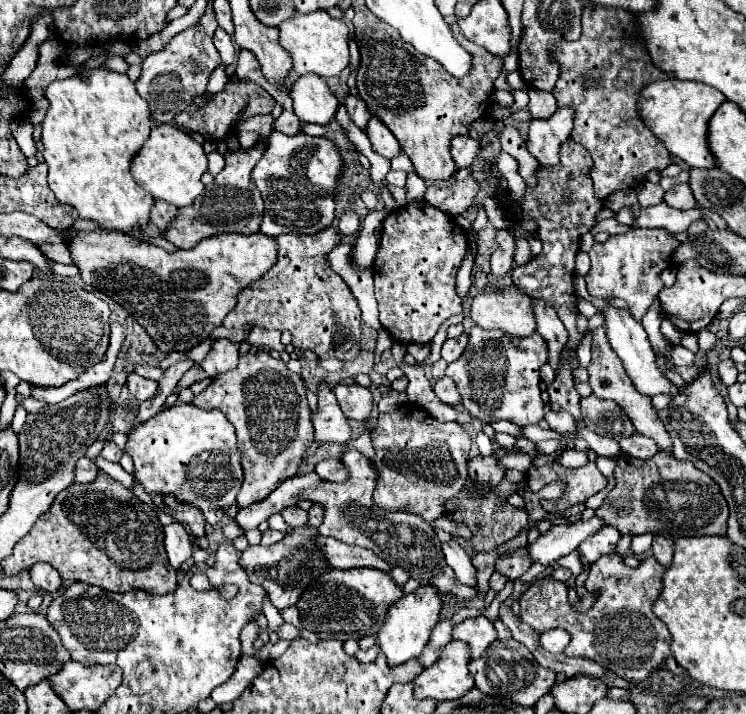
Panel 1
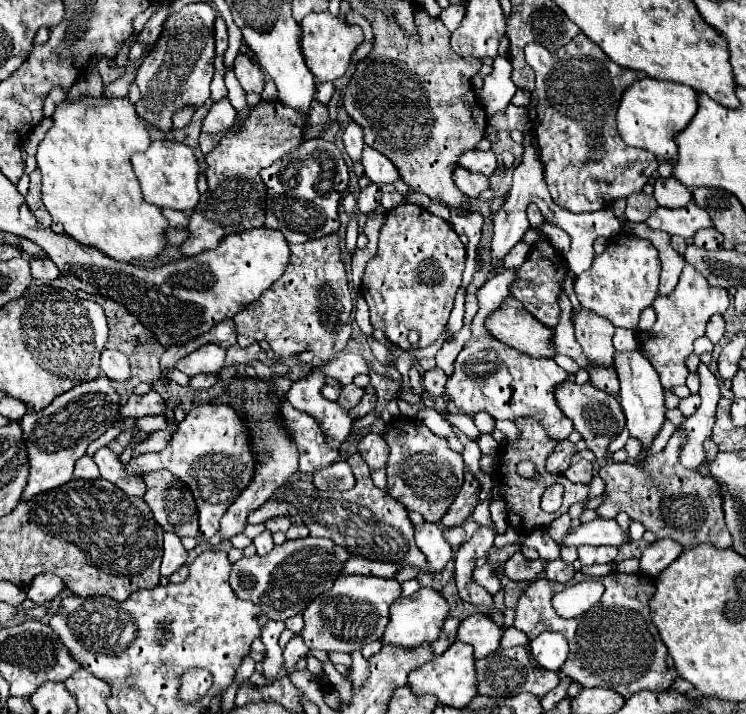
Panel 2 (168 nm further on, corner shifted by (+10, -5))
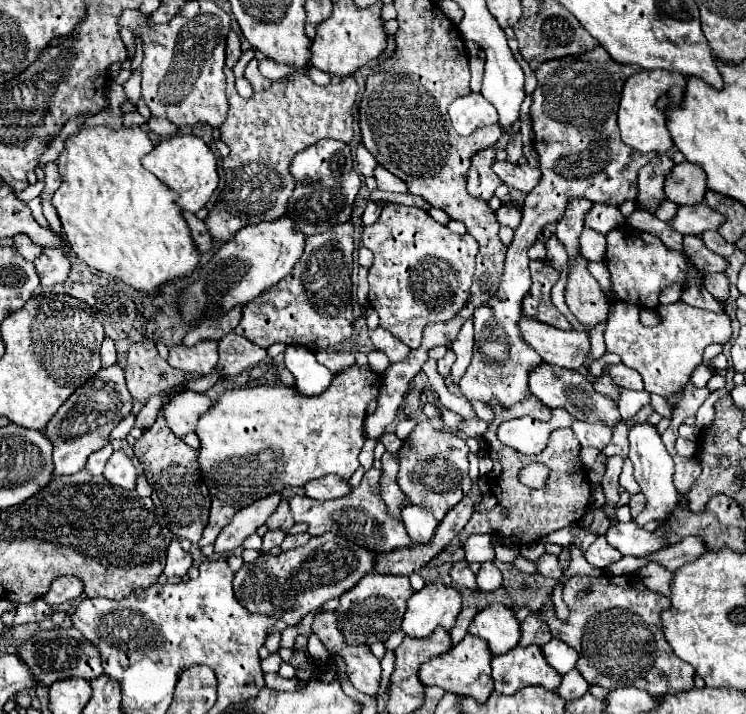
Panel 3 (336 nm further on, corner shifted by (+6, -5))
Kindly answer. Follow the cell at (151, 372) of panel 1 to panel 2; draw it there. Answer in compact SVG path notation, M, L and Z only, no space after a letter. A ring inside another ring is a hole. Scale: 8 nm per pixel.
M104 350L100 358L102 372L116 382L126 382L130 378L130 364L128 358L118 350Z

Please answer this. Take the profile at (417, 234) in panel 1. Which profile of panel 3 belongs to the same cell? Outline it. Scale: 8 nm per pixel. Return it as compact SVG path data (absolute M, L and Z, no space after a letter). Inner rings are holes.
M386 204L376 224L364 226L362 244L374 254L368 302L378 312L380 326L408 348L420 346L426 324L454 318L468 300L478 242L470 234L450 232L426 210Z

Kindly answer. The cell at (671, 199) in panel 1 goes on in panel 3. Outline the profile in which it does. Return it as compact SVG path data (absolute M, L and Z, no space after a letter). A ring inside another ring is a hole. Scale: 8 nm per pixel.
M692 162L676 164L666 180L666 196L678 206L704 202L706 190L706 172Z

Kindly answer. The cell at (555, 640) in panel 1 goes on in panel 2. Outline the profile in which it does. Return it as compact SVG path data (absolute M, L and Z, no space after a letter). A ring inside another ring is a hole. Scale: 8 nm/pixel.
M542 632L530 642L530 650L540 666L558 672L568 656L568 642L558 632Z

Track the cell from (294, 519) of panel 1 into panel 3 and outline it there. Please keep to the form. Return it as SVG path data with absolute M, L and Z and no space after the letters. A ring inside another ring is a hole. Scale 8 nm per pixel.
M282 500L278 504L274 514L268 518L266 526L268 526L268 530L284 530L284 532L288 532L294 526L294 518L290 514L290 506L286 500Z

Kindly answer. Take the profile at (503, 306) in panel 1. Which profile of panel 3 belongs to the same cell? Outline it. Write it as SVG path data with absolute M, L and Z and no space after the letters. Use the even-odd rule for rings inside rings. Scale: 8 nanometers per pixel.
M520 320L520 330L524 340L542 356L542 360L578 370L586 356L590 354L590 338L586 332L570 330L562 332L550 328L548 324L538 324L538 320Z

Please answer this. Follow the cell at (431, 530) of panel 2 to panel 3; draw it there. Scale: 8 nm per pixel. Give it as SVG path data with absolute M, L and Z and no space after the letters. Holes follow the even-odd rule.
M406 504L402 510L402 522L406 526L408 536L414 542L428 542L434 536L434 530L438 526L436 518L426 506L416 506L416 504Z

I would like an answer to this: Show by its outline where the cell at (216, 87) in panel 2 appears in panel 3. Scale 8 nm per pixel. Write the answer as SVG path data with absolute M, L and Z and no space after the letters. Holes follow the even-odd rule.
M224 68L226 74L226 96L228 96L228 118L226 124L220 128L220 138L230 146L230 156L224 158L224 188L220 190L214 208L210 210L206 218L206 226L214 240L230 240L238 230L250 224L258 224L262 220L272 220L288 210L288 200L292 196L292 190L296 186L294 176L290 174L290 164L292 158L308 148L310 144L318 142L320 138L334 138L340 142L350 144L354 130L352 130L352 106L358 94L358 84L354 78L342 78L338 86L318 86L314 84L306 74L302 72L292 72L282 80L272 82L272 86L264 92L254 92L252 98L242 98L236 92L234 86L234 74L230 68Z

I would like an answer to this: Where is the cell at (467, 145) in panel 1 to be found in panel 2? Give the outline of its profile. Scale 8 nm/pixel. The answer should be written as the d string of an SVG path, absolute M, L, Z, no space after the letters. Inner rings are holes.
M468 150L468 152L458 156L458 166L466 168L470 172L480 172L484 176L490 176L496 170L498 162L496 162L496 156L492 150L488 150L488 152Z

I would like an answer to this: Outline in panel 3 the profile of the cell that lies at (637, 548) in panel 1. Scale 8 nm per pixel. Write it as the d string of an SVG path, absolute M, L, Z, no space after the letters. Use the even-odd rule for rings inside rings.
M638 424L630 428L630 460L634 464L634 476L638 480L638 484L642 486L642 494L646 496L646 508L642 510L642 514L638 518L634 518L634 522L638 526L644 526L648 522L666 522L670 516L670 508L674 512L674 508L678 506L678 492L672 484L672 474L674 474L674 462L670 458L670 454L666 452L666 446L662 444L662 438L658 436L658 432L654 432L654 426L650 424Z

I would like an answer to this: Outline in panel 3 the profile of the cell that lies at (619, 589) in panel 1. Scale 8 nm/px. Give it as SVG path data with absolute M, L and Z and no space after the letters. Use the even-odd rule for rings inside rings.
M578 576L580 582L576 582L576 578L570 578L570 582L566 584L566 588L570 588L570 602L564 596L568 608L570 608L570 622L560 622L554 618L554 606L550 602L550 598L544 602L542 606L542 620L548 622L550 632L554 638L564 640L566 644L570 644L572 648L576 648L580 652L580 660L578 660L578 672L586 678L588 684L598 684L604 688L620 688L620 686L634 686L634 688L642 688L648 690L652 696L660 698L666 694L680 694L686 690L694 688L694 668L690 668L690 664L682 664L682 660L678 660L672 652L670 646L664 640L664 632L660 626L660 614L670 608L670 600L664 596L658 596L656 592L650 592L642 580L638 580L638 576ZM580 590L590 590L590 594L586 598L578 598L576 594Z

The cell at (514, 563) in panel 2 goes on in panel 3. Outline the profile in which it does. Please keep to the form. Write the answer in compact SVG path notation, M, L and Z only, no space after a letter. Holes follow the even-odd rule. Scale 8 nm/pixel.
M544 554L544 556L538 560L538 572L540 572L542 576L548 576L548 578L558 580L564 570L562 570L562 566L560 566L560 562L558 562L558 556L554 556L554 554Z

